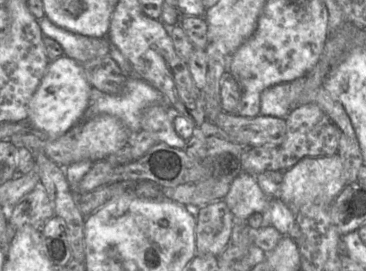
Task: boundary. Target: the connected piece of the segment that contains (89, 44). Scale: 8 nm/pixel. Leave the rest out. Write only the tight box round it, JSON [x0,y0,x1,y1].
[38,16,109,63]

